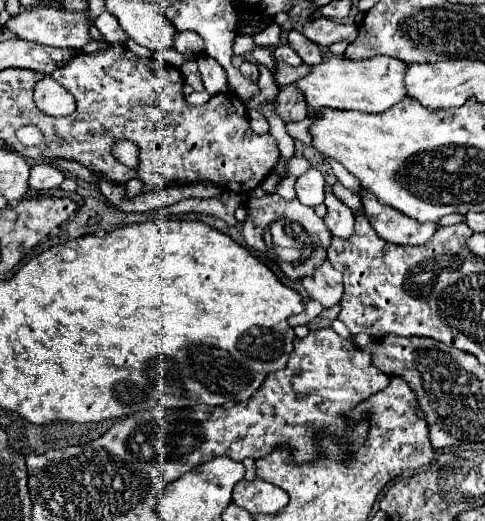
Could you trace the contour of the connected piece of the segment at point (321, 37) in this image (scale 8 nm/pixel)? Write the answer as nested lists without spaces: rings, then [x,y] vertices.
[[[326,17],[312,19],[300,29],[300,33],[304,37],[308,37],[312,43],[318,43],[320,47],[328,47],[340,39],[346,39],[352,43],[356,39],[356,31],[358,29],[354,23],[342,25],[342,23],[334,23],[334,21],[326,19]]]

